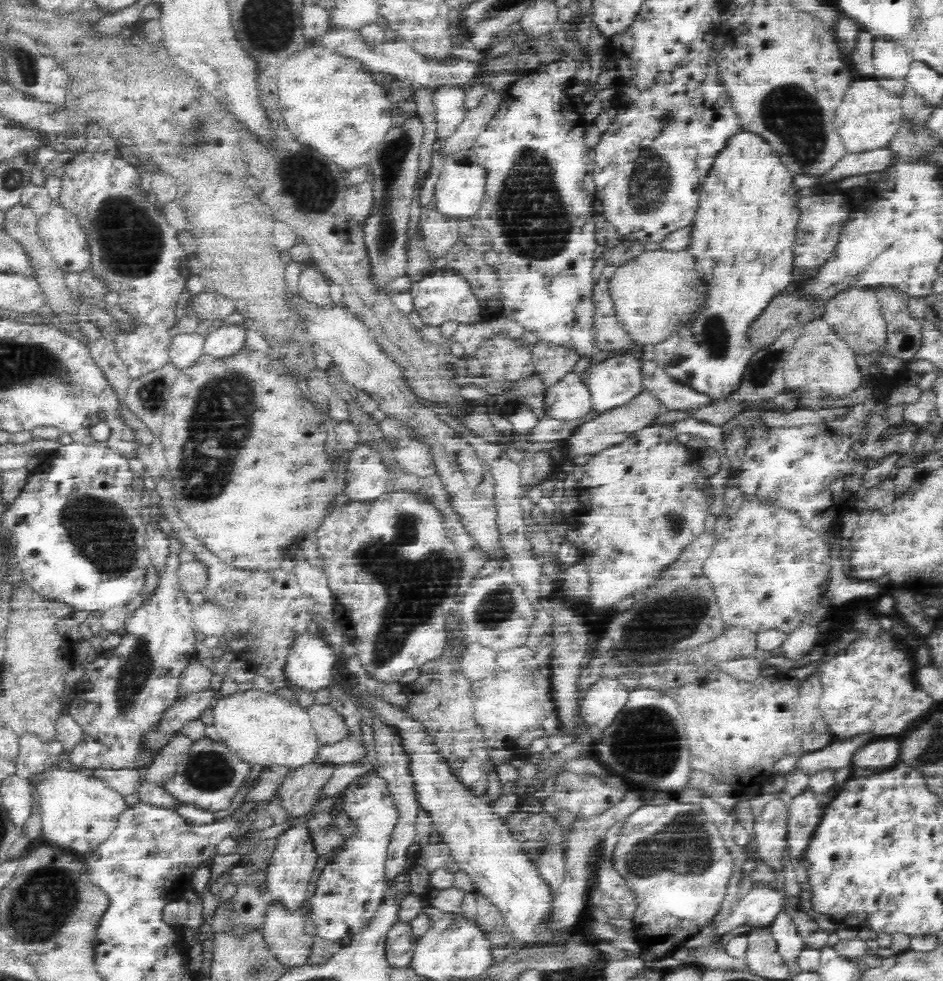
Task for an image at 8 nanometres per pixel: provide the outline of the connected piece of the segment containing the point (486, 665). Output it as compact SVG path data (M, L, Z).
M468 644L466 654L462 658L462 672L470 678L470 680L480 680L498 670L497 651L492 650L481 644Z

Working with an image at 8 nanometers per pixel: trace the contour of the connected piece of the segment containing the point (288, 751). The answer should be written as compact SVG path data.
M262 689L217 697L207 719L215 726L224 745L234 751L241 762L249 763L256 769L284 766L296 770L314 762L322 748L307 711Z

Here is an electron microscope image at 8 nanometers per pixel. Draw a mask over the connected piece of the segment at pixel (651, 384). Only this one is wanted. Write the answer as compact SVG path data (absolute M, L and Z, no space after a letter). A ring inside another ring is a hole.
M641 361L640 378L642 388L656 397L664 410L686 411L707 407L712 403L706 394L684 386L668 376L654 361Z

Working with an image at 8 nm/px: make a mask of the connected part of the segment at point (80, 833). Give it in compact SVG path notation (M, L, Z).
M37 769L27 774L37 795L35 806L41 813L42 836L46 844L90 852L100 846L116 829L120 814L127 810L125 798L106 786L102 780L88 778L79 769Z

